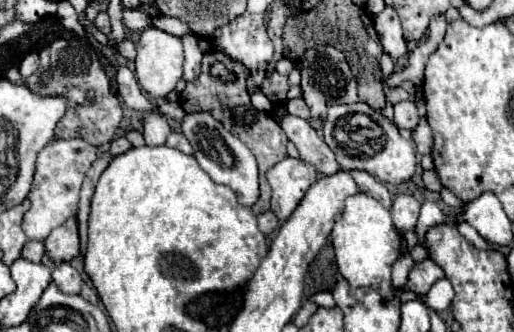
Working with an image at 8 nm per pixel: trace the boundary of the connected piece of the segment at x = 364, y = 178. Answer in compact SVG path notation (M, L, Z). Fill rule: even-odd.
M352 171L350 173L352 175L352 179L356 181L356 185L358 185L358 189L362 191L362 193L368 193L370 197L374 197L374 199L378 199L384 207L392 207L392 197L390 197L390 193L388 193L388 189L384 187L384 183L380 183L378 179L374 179L370 173L366 173L366 171Z

